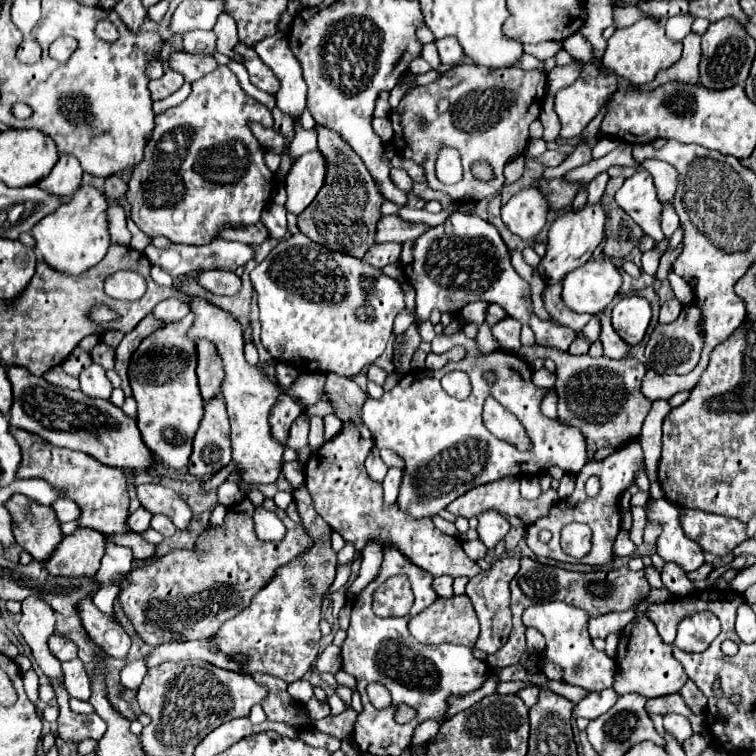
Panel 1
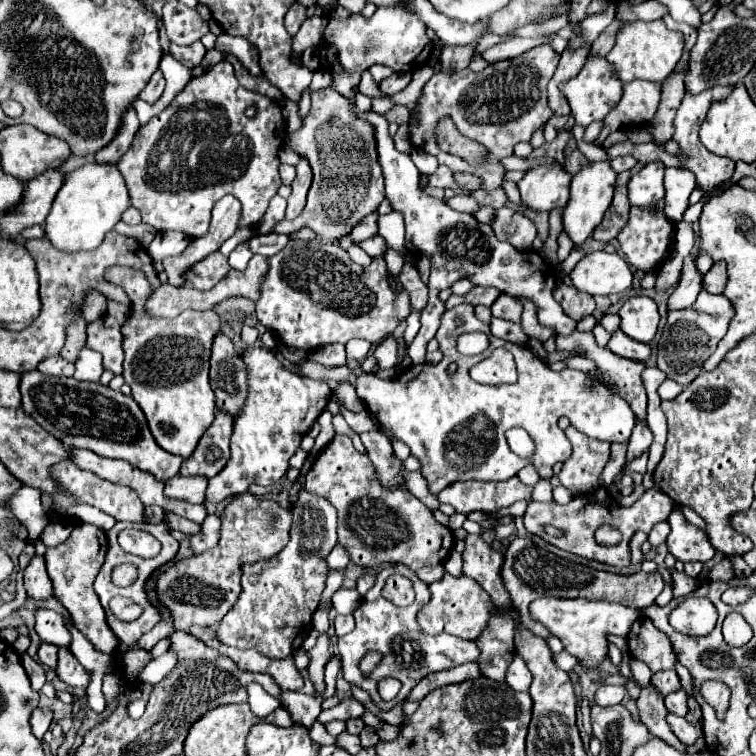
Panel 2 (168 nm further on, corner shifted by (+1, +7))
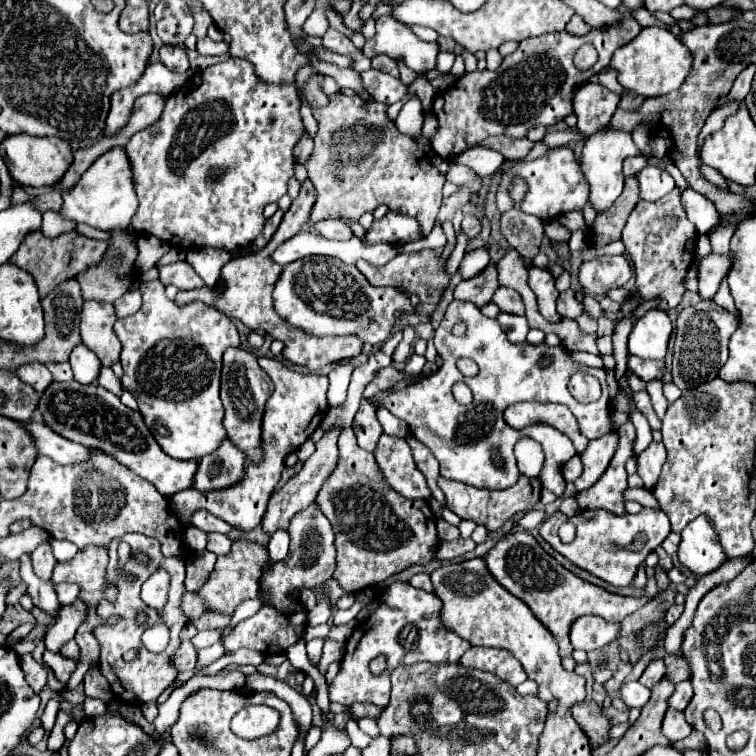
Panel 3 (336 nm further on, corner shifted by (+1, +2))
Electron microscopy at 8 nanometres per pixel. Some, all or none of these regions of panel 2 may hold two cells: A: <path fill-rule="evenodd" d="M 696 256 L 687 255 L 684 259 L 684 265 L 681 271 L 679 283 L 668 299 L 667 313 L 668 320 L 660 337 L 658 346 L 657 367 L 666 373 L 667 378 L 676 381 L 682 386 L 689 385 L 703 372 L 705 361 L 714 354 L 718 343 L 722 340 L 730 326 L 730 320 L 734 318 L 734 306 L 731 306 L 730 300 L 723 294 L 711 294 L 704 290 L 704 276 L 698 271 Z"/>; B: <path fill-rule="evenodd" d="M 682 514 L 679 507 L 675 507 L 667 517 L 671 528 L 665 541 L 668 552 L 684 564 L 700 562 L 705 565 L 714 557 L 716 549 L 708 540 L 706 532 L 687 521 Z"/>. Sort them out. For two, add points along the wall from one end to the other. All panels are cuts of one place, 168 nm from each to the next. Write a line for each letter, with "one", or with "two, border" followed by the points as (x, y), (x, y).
A: two, border (703, 289), (697, 295), (695, 301), (688, 306), (669, 310)
B: one

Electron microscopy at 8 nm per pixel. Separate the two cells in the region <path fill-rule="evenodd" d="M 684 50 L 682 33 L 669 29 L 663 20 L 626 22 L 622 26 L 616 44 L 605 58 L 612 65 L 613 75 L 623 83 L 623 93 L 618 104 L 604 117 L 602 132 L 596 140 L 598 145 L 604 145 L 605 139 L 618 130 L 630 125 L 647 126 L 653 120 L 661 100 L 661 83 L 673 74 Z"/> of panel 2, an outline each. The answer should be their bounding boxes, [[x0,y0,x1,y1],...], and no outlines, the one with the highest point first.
[[605,20,685,84],[596,80,661,145]]

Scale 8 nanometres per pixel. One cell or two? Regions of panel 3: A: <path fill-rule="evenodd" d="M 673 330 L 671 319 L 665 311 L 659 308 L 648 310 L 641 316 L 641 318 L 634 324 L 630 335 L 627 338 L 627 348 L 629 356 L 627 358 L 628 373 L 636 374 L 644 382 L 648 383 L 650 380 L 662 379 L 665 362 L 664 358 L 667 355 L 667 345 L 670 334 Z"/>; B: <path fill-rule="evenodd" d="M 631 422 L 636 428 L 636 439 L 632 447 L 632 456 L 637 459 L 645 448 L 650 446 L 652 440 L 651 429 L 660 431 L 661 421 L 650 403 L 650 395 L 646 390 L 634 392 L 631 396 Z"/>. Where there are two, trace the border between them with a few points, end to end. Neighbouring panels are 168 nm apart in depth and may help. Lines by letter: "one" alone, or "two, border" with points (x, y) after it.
A: two, border (629, 355), (646, 358), (663, 360)
B: two, border (632, 401), (643, 415), (651, 428)

